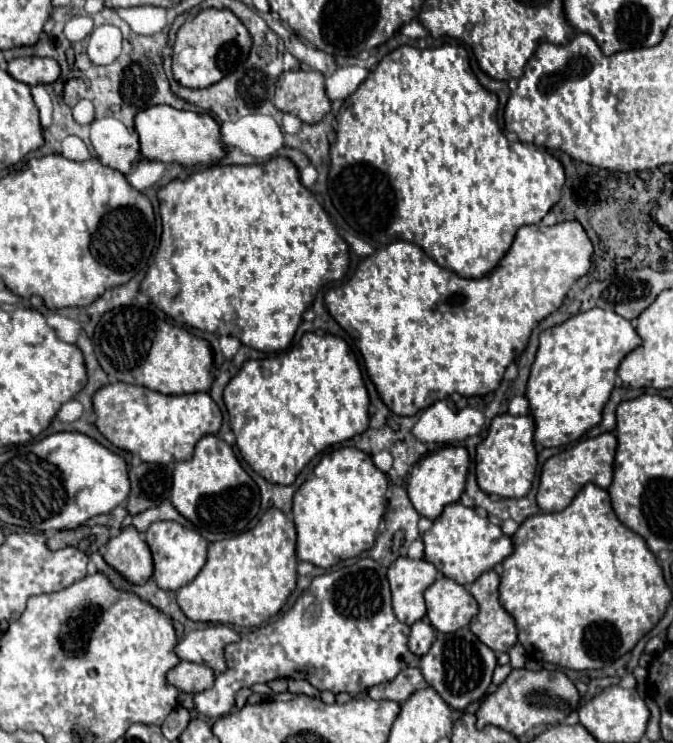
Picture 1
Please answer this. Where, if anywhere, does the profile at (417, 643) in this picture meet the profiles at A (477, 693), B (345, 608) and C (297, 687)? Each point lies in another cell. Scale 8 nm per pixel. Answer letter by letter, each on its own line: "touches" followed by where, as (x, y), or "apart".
A: touches (430, 646)
B: touches (408, 644)
C: apart

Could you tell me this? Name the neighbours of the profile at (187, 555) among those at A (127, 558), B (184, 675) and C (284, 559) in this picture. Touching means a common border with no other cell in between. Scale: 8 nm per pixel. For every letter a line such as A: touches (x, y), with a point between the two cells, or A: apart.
A: touches (150, 553)
B: apart
C: touches (197, 573)

